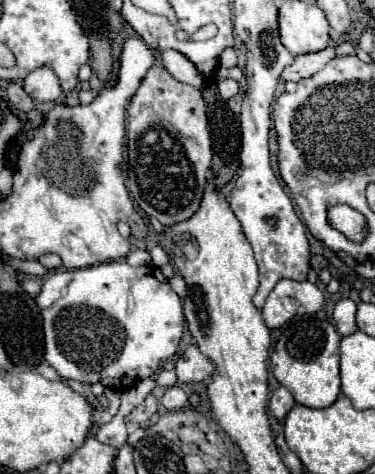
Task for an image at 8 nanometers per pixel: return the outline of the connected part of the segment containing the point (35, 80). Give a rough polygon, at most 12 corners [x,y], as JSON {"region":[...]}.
{"region":[[40,67],[24,79],[24,91],[38,101],[62,95],[52,69]]}

